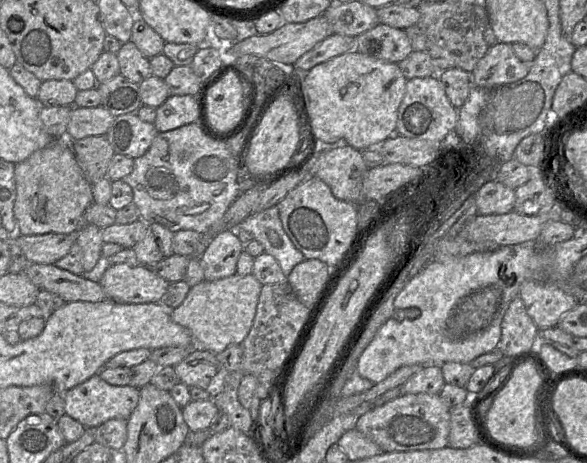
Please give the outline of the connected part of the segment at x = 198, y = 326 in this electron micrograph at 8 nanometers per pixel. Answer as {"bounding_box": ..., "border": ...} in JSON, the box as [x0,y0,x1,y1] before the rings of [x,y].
{"bounding_box":[169,273,262,354],"border":[[[236,273],[214,281],[203,280],[190,289],[181,305],[169,310],[171,319],[191,332],[199,348],[218,354],[231,345],[240,344],[247,337],[262,286],[253,274],[241,276]]]}

